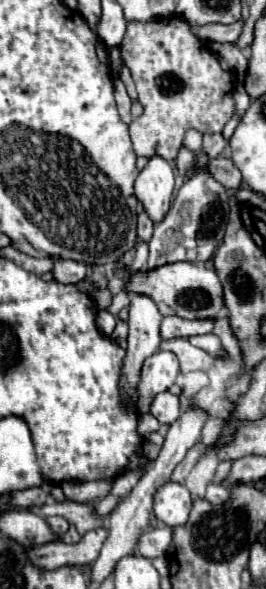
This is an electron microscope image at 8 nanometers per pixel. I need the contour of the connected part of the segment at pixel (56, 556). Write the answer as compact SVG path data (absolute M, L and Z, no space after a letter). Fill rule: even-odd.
M100 527L84 533L78 543L68 545L64 541L58 541L54 543L54 551L50 551L50 557L34 557L34 565L42 569L58 569L64 565L92 565L98 559L106 537L108 529Z

